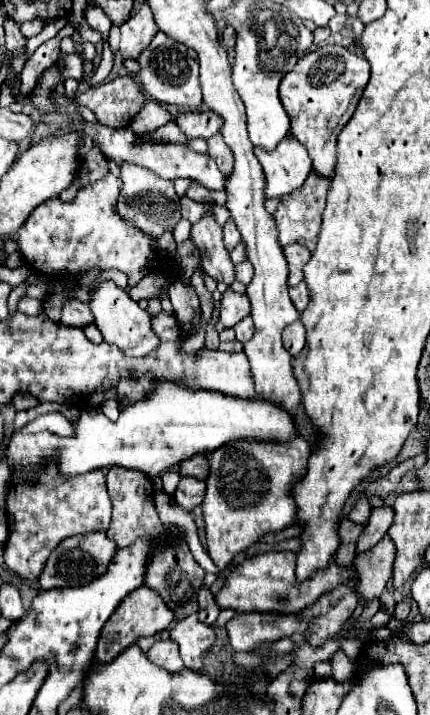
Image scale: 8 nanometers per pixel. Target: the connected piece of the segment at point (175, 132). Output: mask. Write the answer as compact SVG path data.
M168 122L166 126L154 130L154 132L148 132L148 140L154 140L154 142L176 142L176 144L188 144L188 138L184 132L178 130L178 126L174 122Z

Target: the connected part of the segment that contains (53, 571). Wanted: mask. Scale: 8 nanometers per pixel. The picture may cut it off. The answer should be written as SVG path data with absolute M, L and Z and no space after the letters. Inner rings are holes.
M92 532L86 536L72 536L66 538L64 542L60 542L60 546L56 546L56 550L50 554L46 566L44 566L44 574L40 574L38 582L42 586L42 590L50 590L50 588L66 588L66 586L84 586L94 582L96 578L104 576L108 570L110 560L116 554L116 544L112 540L106 538L104 532Z

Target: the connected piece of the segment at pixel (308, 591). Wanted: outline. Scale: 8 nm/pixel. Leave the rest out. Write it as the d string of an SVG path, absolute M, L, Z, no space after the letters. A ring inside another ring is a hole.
M262 552L248 558L244 564L236 566L226 578L222 588L216 592L216 602L220 608L230 608L236 612L256 612L256 610L276 610L276 612L298 612L308 604L314 604L322 594L336 588L342 580L354 576L352 568L338 568L334 562L328 570L316 572L308 582L296 584L294 580L294 552Z

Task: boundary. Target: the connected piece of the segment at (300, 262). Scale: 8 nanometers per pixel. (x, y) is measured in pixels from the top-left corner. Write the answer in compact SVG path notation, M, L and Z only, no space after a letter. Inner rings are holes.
M292 244L292 246L284 248L284 256L286 256L288 268L290 268L288 286L296 286L304 278L302 276L302 266L308 262L310 250L306 246L302 246L302 244Z

